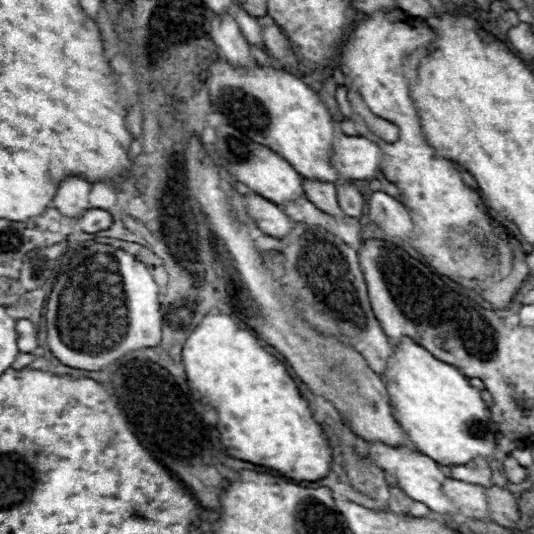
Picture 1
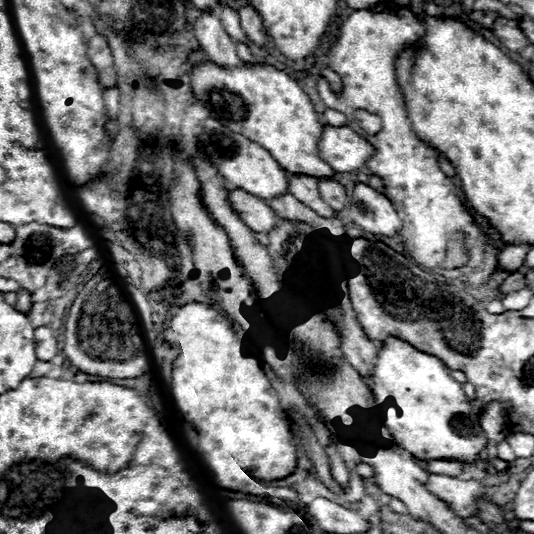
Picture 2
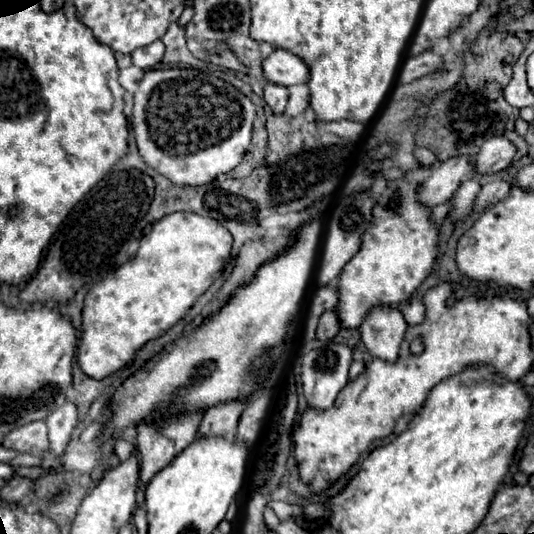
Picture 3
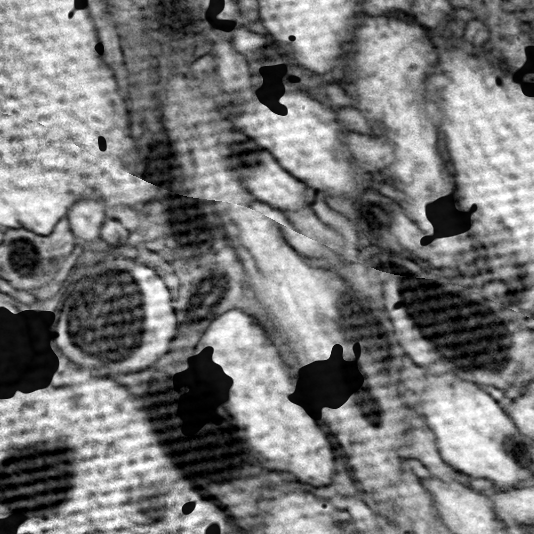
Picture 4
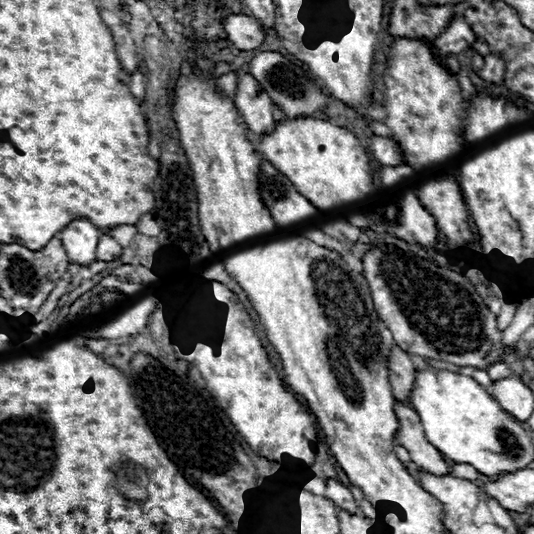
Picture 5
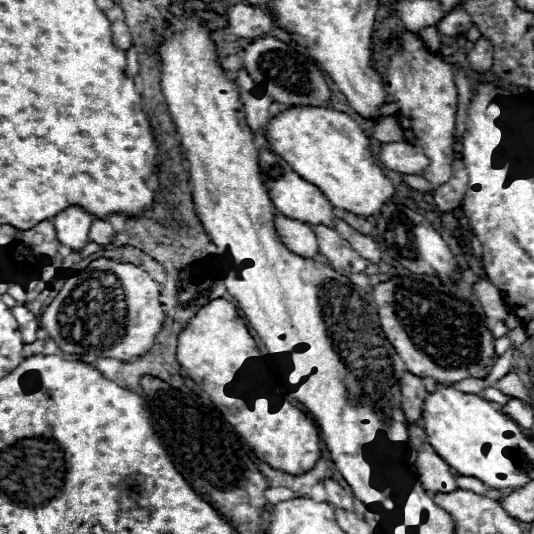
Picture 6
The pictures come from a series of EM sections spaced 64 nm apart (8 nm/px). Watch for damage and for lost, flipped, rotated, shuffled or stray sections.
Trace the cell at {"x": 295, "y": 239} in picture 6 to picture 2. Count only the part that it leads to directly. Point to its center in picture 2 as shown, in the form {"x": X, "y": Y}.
{"x": 257, "y": 214}

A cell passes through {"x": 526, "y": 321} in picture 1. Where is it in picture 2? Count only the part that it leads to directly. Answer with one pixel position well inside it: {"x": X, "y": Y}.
{"x": 514, "y": 301}

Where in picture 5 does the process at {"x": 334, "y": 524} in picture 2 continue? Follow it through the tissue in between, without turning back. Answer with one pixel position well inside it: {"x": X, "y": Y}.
{"x": 341, "y": 496}

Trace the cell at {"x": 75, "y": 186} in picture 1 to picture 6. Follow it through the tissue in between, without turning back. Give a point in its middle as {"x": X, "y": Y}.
{"x": 73, "y": 225}

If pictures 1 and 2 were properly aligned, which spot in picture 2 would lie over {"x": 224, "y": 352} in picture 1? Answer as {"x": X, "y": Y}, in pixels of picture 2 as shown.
{"x": 199, "y": 346}

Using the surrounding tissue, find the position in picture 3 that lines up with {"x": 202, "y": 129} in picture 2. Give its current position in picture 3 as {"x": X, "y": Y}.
{"x": 364, "y": 184}

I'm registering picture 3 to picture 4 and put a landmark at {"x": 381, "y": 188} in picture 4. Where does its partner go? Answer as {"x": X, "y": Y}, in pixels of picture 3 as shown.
{"x": 356, "y": 364}

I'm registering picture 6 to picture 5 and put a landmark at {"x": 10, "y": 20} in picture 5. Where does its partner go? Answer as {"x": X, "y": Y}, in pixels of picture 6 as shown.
{"x": 8, "y": 13}

